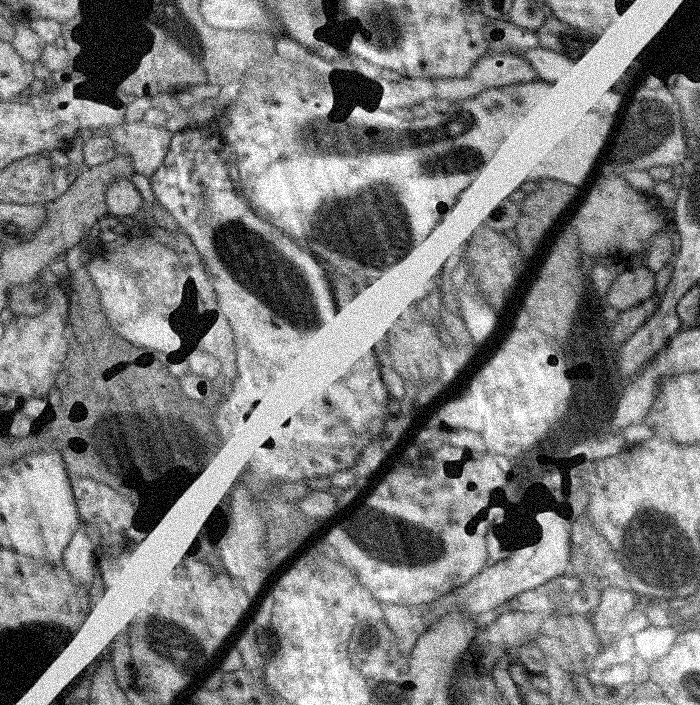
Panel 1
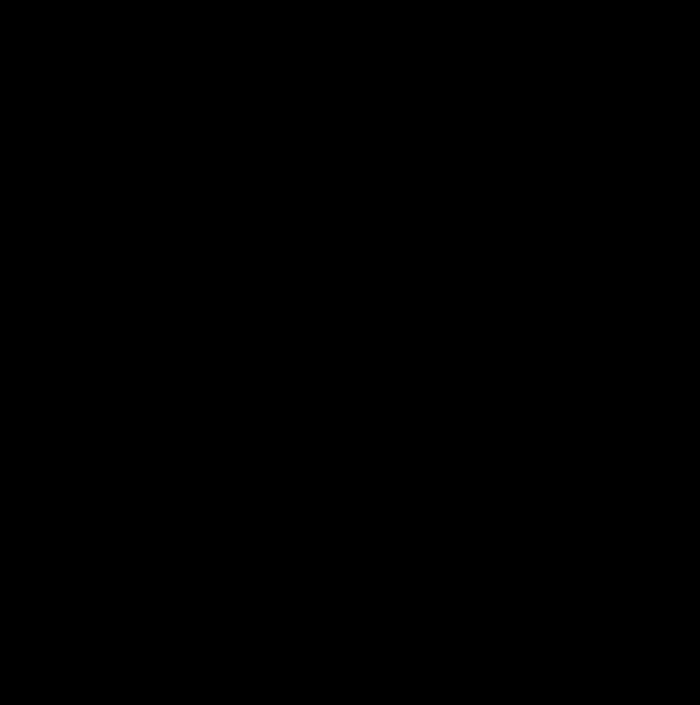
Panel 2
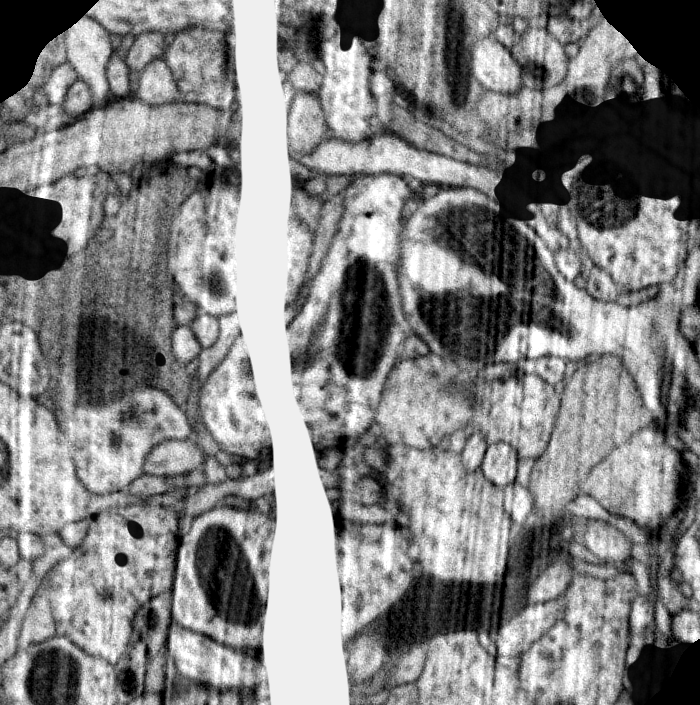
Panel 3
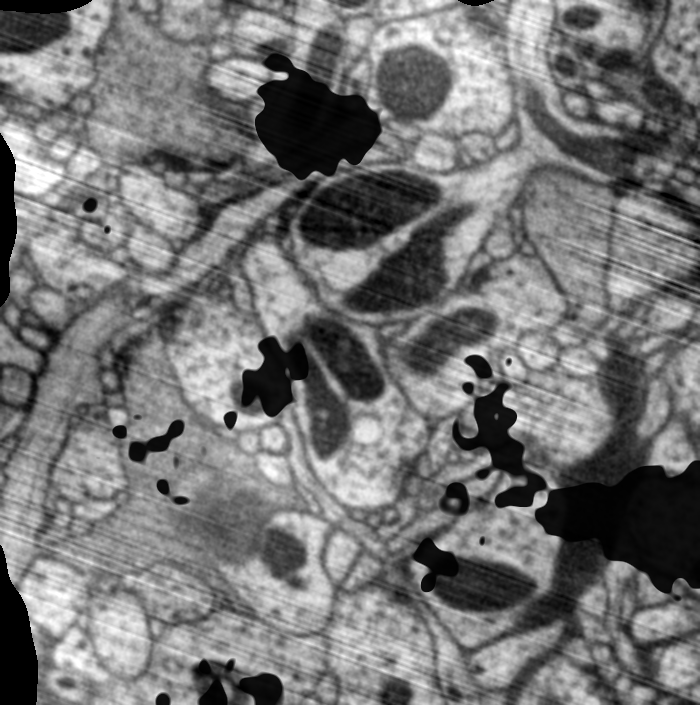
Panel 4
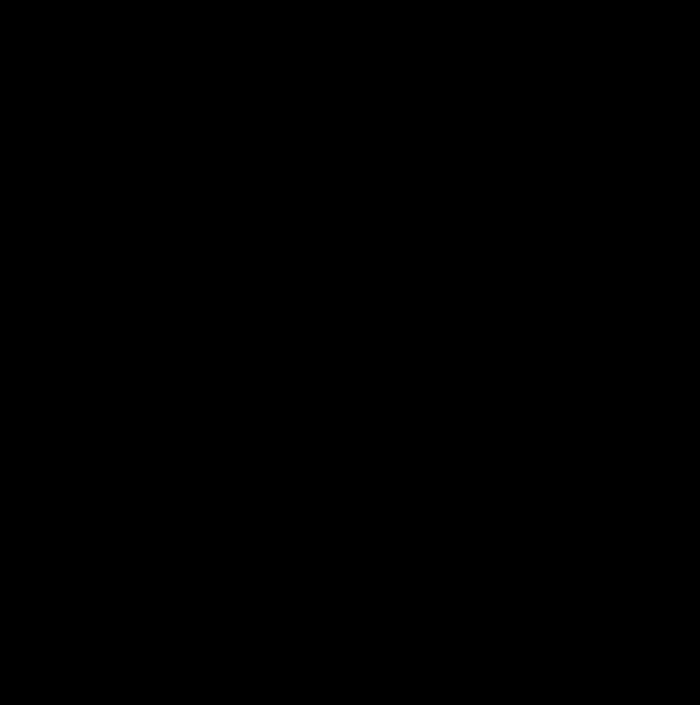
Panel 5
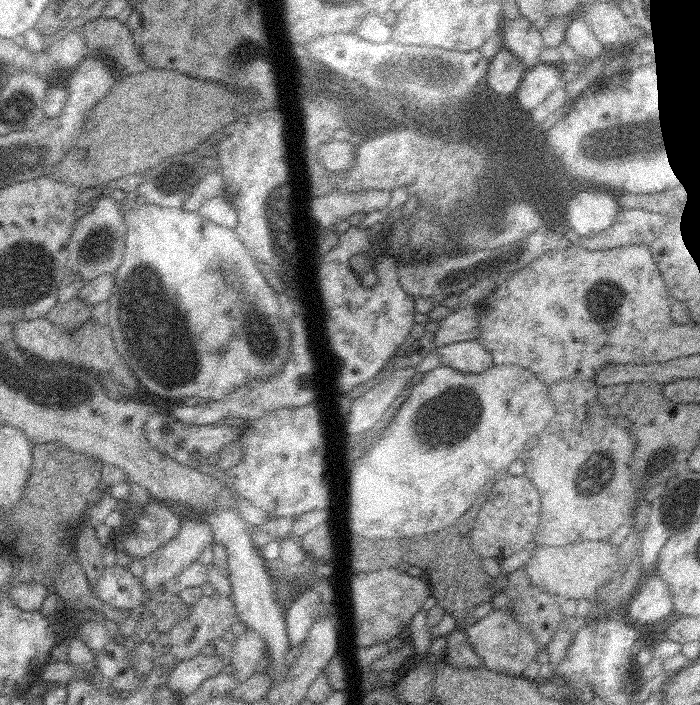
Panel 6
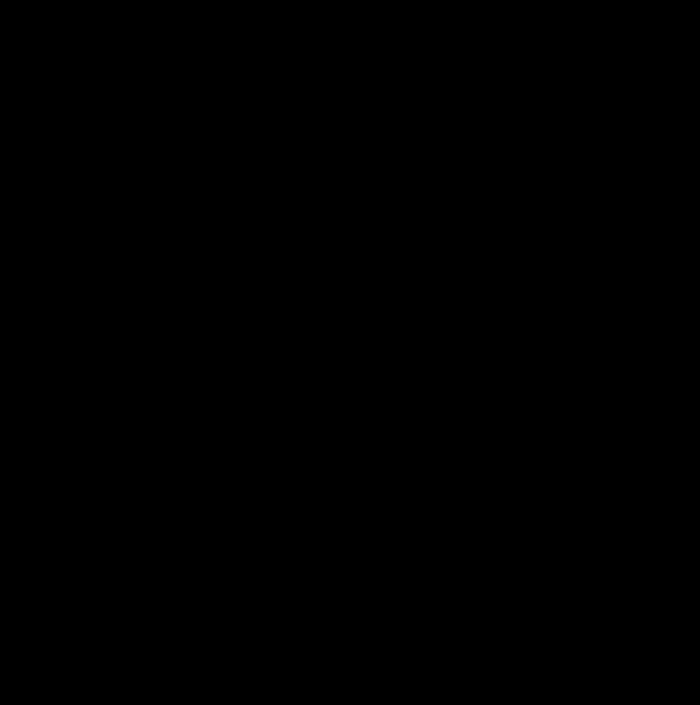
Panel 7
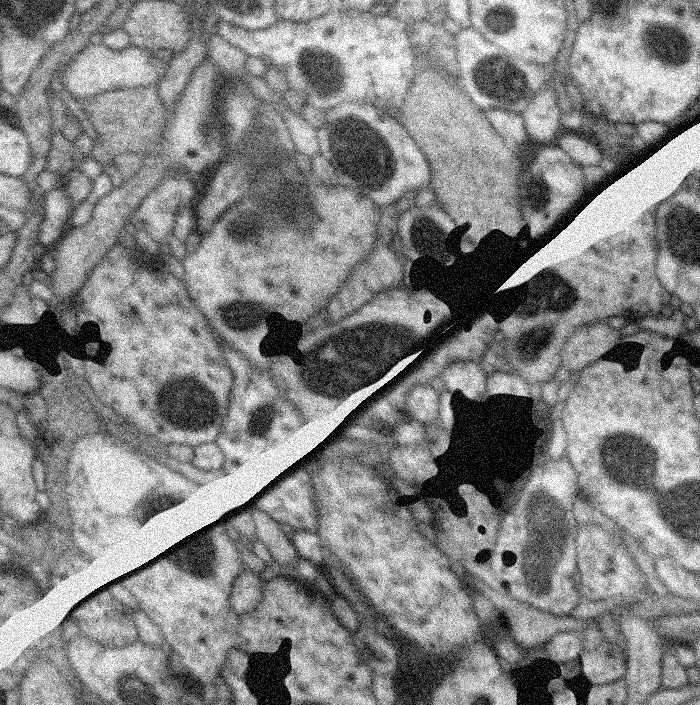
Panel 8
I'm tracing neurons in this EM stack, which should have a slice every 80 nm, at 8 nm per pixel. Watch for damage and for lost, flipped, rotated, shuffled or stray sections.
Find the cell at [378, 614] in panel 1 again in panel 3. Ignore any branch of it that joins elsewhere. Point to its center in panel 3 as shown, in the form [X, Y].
[2, 458]

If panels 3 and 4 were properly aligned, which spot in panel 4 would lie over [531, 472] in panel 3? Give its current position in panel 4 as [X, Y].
[567, 326]

